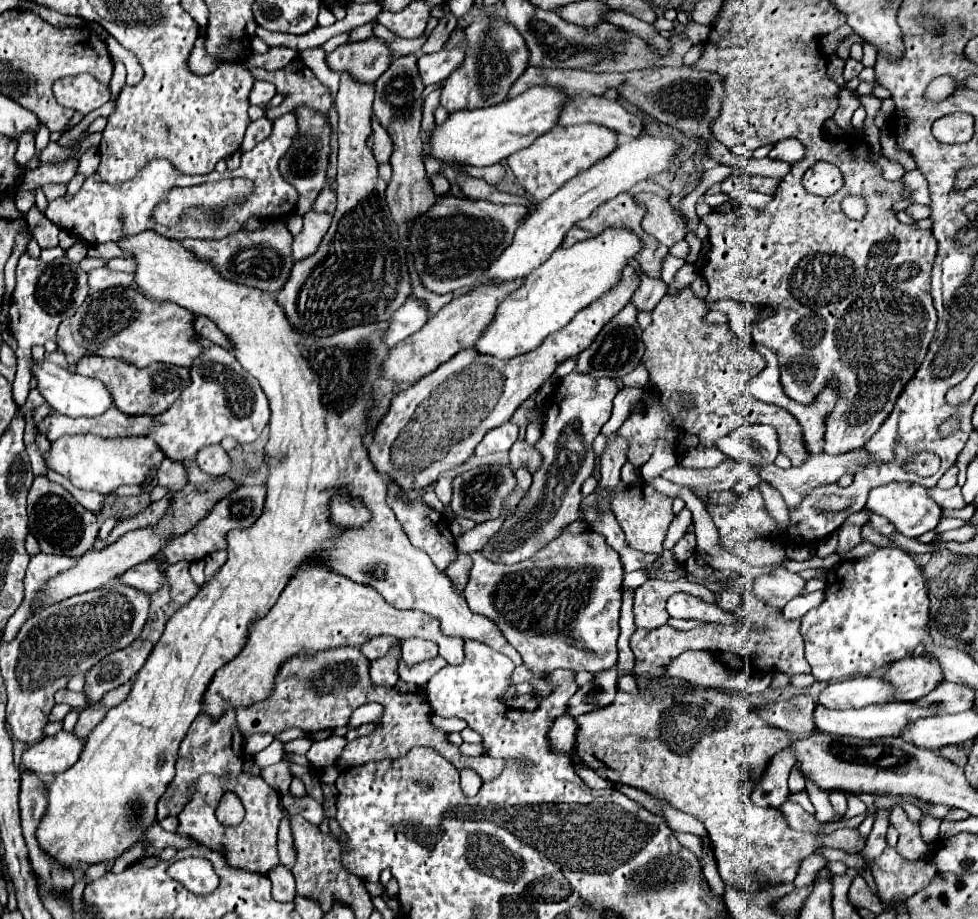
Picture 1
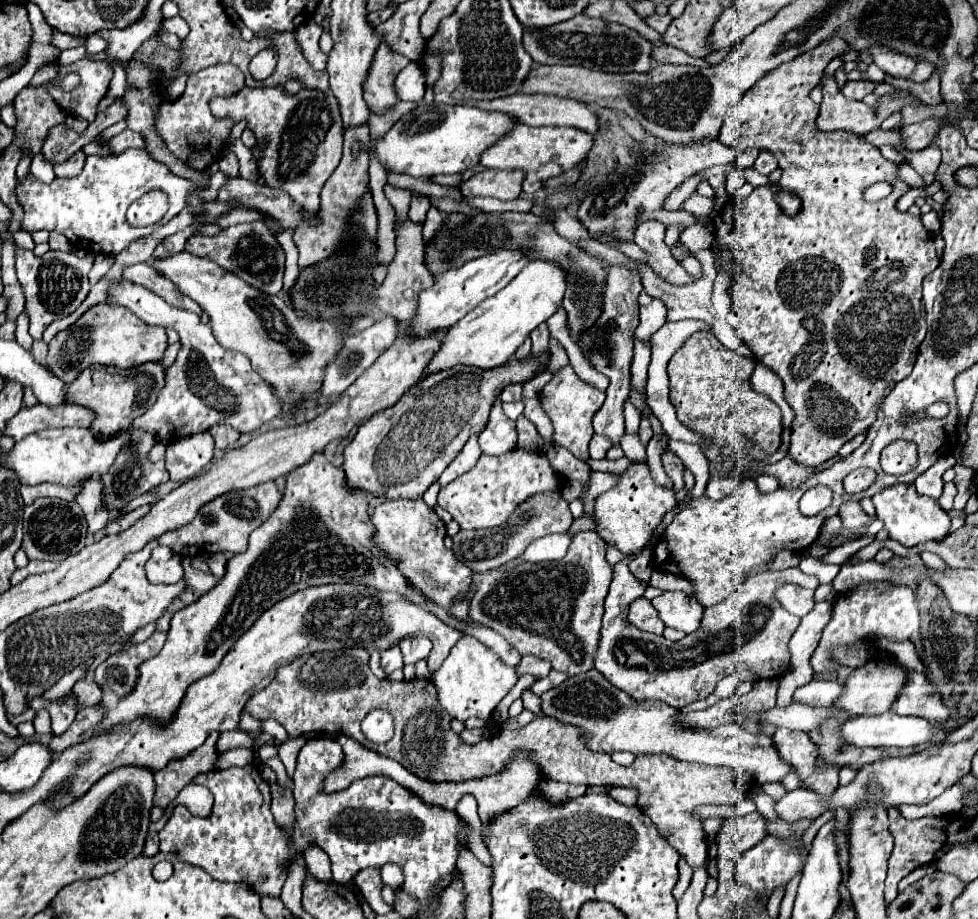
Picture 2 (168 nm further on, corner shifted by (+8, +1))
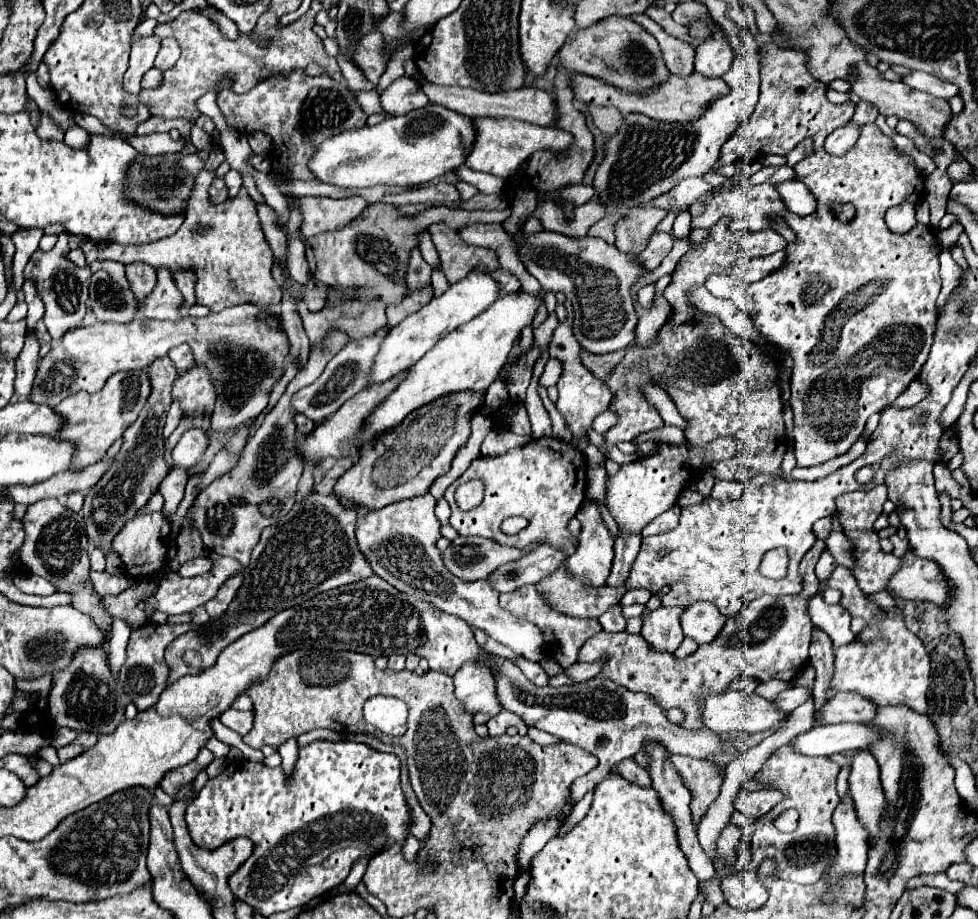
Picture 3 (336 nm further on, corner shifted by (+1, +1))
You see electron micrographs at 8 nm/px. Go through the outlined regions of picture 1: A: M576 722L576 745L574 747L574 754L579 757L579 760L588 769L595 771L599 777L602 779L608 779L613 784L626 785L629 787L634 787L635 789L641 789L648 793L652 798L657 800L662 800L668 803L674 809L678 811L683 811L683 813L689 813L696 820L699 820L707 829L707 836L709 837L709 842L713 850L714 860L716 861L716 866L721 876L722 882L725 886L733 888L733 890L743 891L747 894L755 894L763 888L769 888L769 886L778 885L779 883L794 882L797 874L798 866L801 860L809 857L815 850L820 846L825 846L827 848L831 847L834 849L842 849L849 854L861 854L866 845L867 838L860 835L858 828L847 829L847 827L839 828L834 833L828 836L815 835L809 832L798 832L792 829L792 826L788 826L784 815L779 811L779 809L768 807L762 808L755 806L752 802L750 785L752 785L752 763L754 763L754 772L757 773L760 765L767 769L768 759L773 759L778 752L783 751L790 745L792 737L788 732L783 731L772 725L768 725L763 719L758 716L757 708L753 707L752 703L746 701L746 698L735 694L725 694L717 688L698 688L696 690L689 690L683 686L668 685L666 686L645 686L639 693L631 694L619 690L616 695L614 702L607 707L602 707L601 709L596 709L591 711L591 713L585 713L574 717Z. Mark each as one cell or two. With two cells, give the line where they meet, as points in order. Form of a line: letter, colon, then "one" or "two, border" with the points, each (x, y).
A: one

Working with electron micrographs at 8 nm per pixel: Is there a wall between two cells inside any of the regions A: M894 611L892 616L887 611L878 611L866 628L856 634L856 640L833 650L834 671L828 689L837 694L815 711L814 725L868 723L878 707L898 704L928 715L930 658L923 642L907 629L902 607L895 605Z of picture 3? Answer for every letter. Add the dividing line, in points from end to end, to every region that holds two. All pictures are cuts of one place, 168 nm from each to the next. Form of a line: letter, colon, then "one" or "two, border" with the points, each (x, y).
A: two, border (837, 692), (854, 691), (878, 706)

